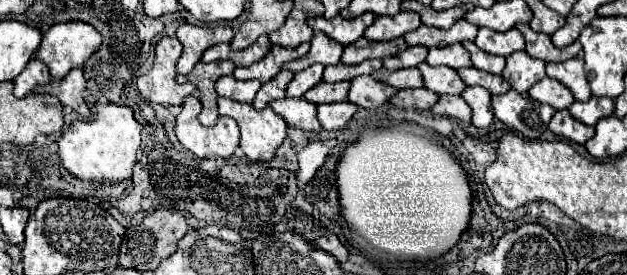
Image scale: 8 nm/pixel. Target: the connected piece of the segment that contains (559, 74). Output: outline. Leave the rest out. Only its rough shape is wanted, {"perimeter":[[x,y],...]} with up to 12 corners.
{"perimeter":[[581,57],[547,63],[547,75],[577,101],[591,97]]}

